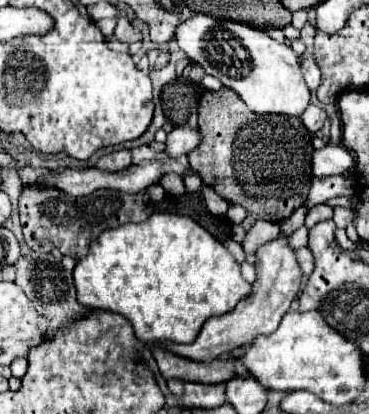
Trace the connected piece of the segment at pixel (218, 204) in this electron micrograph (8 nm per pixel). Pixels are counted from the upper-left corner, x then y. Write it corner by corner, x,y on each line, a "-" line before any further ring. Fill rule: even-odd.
202,185
200,192
208,211
210,211
212,215
226,214
225,212
227,212
229,204
216,194
213,188
210,188
208,185

